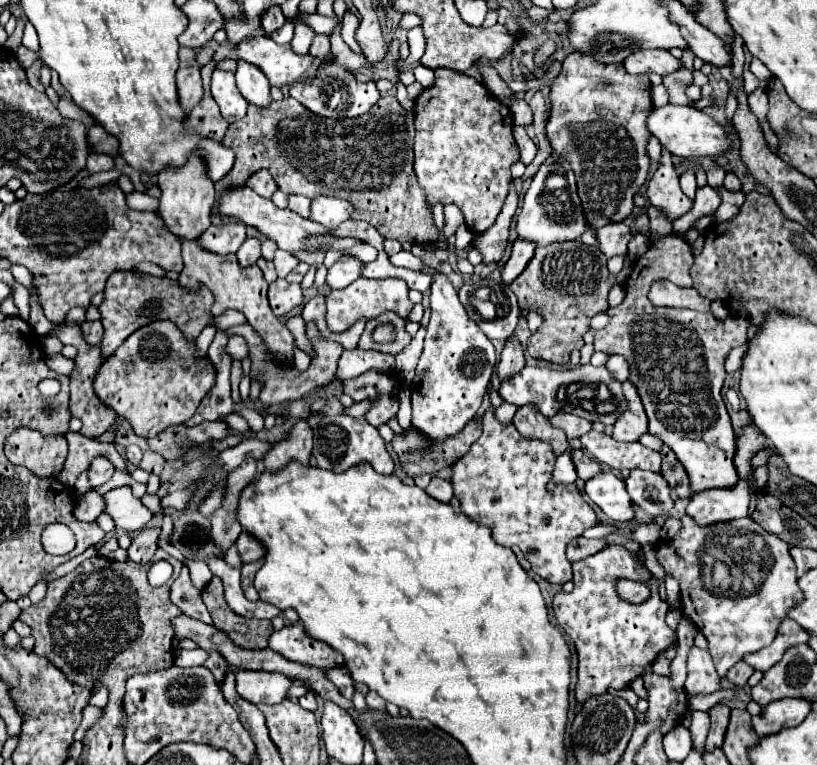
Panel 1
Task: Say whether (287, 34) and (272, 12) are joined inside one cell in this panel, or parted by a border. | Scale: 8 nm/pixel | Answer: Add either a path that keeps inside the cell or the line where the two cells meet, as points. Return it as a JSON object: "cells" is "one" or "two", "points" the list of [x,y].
{"cells":"two","points":[[269,35],[270,33],[273,33],[275,30],[281,28],[281,26],[284,26],[286,21]]}

